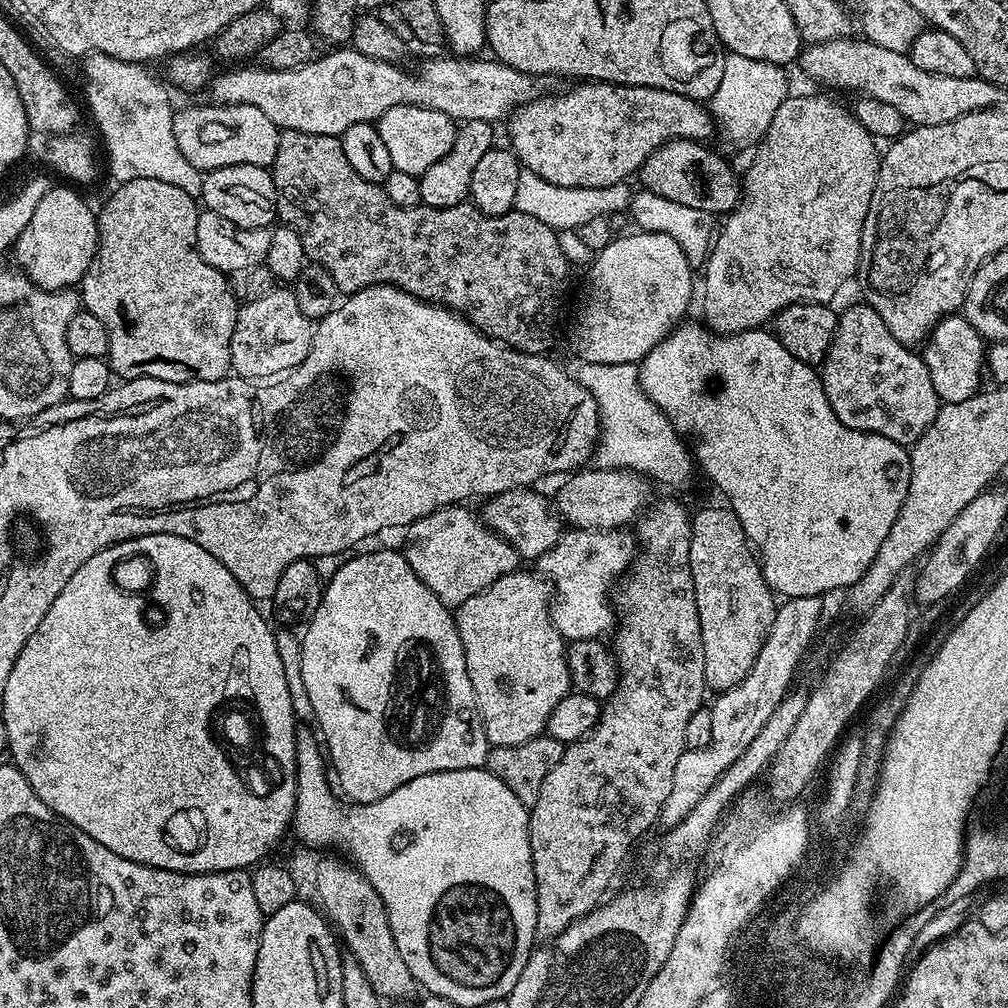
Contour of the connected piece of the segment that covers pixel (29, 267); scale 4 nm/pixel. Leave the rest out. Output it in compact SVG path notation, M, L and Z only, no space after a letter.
M52 186L46 194L42 194L42 202L38 202L26 230L18 234L14 245L15 267L29 276L38 287L51 292L79 285L94 258L100 237L94 208L76 193L79 191L75 187L60 187L64 188Z

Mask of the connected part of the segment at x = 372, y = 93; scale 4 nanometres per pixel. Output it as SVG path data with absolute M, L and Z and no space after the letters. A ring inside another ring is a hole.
M340 46L329 52L332 52L329 56L321 55L306 66L294 70L274 70L264 66L259 66L260 68L233 67L236 68L233 72L228 72L225 76L217 75L211 81L211 99L218 104L258 106L258 110L262 110L262 114L266 114L266 118L270 118L270 122L274 122L281 130L289 128L306 134L340 136L358 122L379 121L380 116L386 114L386 110L390 110L390 106L406 106L407 104L426 106L430 110L442 110L442 114L446 114L457 122L466 120L497 122L496 120L500 119L503 121L517 108L535 100L542 92L541 77L514 70L495 58L480 60L481 58L440 56L437 60L422 61L417 66L416 72L407 72L400 64L366 58L366 54L357 52L351 46Z

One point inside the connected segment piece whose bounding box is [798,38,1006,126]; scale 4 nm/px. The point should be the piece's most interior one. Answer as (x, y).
(924, 99)

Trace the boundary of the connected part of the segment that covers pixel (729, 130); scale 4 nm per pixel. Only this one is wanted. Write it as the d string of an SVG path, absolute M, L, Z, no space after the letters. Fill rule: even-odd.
M725 55L722 66L722 82L714 90L710 111L715 131L728 144L752 144L763 140L764 132L770 126L778 106L790 94L788 76L783 67L770 62L758 62L758 58L742 58Z

